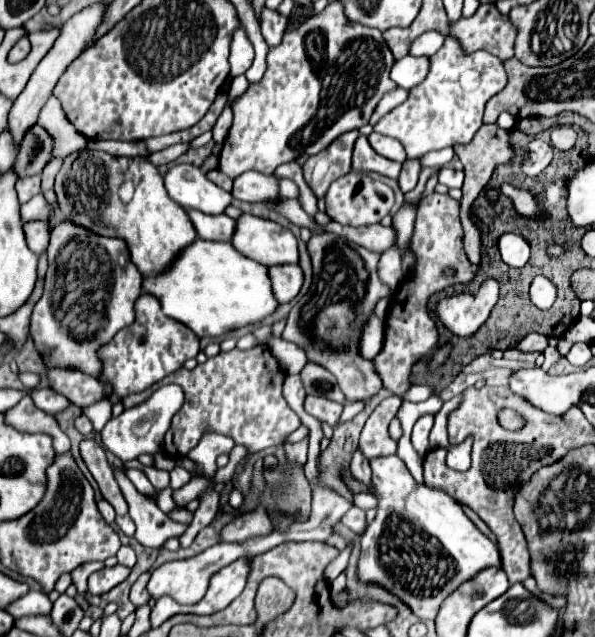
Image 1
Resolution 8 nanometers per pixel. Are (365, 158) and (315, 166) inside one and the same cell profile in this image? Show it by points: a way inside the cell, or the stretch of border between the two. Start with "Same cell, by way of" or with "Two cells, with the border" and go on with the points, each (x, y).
Two cells, with the border (352, 171), (352, 157), (354, 145), (357, 141), (357, 138), (359, 138), (360, 135)

